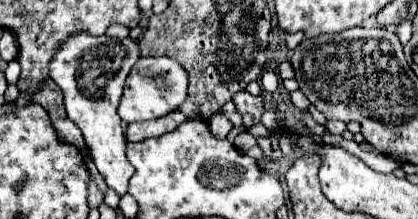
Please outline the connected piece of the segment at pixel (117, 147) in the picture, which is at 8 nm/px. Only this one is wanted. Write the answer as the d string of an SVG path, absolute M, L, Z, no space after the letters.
M78 32L62 46L60 52L56 52L50 62L50 76L64 92L68 118L82 130L84 142L100 176L108 188L116 190L118 196L128 192L128 180L134 176L134 166L126 158L126 136L116 110L124 80L138 58L140 48L130 36L120 40L112 36L90 36Z

